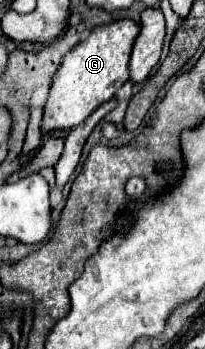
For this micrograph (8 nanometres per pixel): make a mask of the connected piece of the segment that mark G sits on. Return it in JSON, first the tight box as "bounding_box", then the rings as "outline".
{"bounding_box":[42,20,140,132],"outline":[[[116,20],[106,26],[92,28],[90,36],[76,44],[58,68],[48,102],[44,106],[42,132],[48,130],[70,130],[82,124],[100,104],[108,102],[114,92],[128,80],[128,62],[134,40],[140,34],[140,26],[134,20]]]}

